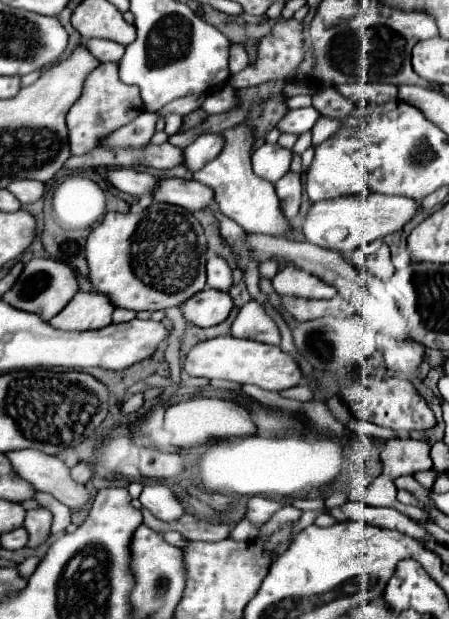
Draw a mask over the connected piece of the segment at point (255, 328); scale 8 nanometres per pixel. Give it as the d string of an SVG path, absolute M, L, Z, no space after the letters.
M247 302L241 312L237 314L233 326L231 326L231 334L235 338L249 338L249 340L257 340L257 342L265 342L265 344L279 344L281 336L279 336L279 328L275 324L275 320L265 312L265 308L257 302Z

